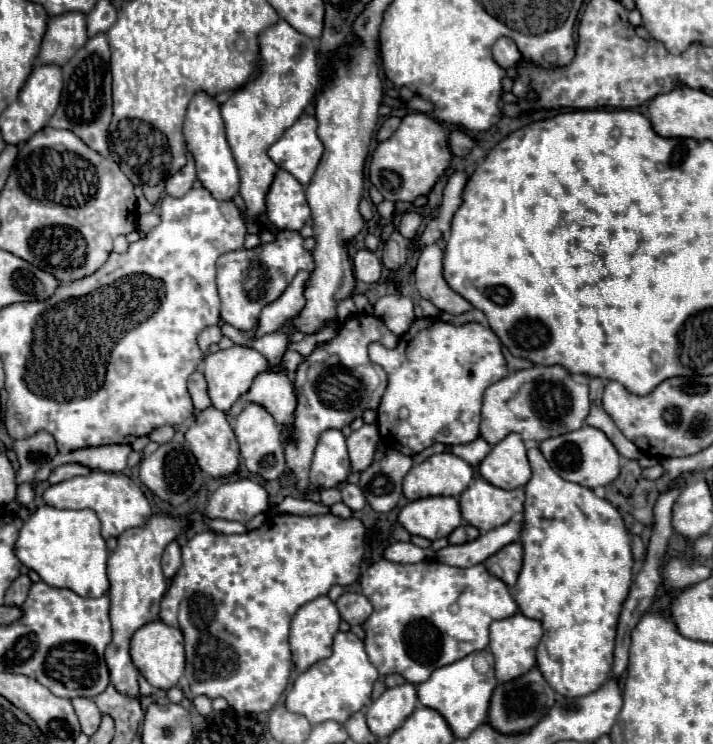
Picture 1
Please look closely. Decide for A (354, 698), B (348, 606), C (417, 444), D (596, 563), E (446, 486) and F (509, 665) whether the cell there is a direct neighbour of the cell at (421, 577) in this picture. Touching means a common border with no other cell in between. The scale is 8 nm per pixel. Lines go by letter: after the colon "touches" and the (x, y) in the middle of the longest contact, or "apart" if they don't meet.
A: touches (369, 659)
B: touches (369, 603)
C: apart
D: touches (514, 599)
E: apart
F: touches (494, 621)

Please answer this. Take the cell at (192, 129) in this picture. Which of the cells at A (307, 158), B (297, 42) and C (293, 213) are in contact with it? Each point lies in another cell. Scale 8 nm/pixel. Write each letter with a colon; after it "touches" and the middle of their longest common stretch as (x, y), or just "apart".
A: apart
B: touches (230, 149)
C: apart

